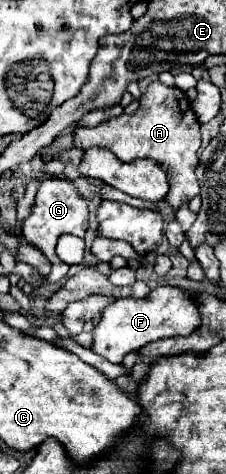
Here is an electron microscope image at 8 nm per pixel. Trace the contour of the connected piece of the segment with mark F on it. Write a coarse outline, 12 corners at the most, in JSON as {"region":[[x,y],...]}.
{"region":[[158,285],[116,299],[94,327],[110,363],[200,325],[190,293]]}

